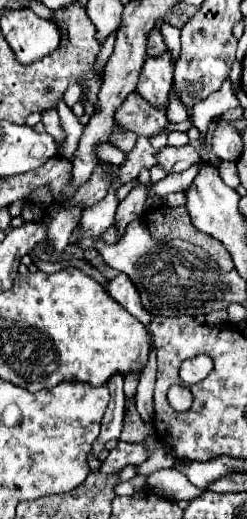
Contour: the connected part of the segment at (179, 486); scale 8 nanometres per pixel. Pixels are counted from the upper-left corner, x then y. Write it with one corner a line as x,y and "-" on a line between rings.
175,468
153,472
149,478
149,488
159,492
161,496
169,500
195,500
203,494
201,488
193,486
183,474
179,474

